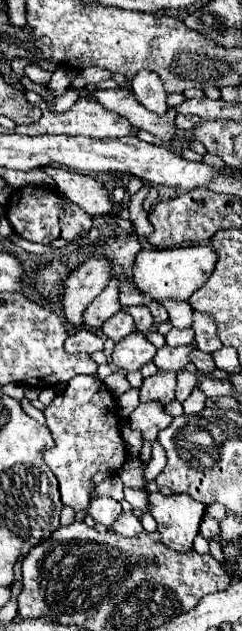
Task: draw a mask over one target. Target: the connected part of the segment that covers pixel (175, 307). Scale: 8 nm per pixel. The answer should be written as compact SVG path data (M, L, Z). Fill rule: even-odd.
M166 304L164 306L168 316L170 316L170 324L174 328L190 328L192 326L192 308L190 304Z

